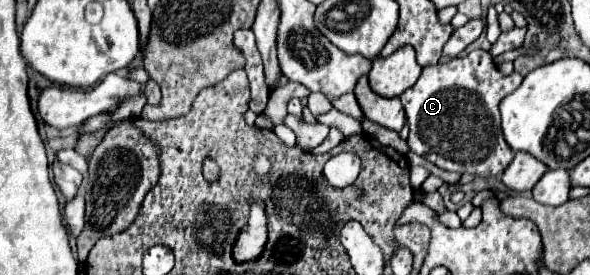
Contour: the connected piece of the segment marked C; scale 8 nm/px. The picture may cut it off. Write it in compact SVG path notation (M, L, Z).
M481 49L471 51L465 57L455 57L451 61L425 67L417 83L401 95L401 103L405 107L409 123L409 139L407 139L409 149L445 171L453 171L459 175L469 173L477 177L499 177L513 161L513 151L505 145L497 107L501 99L511 91L515 91L521 81L523 77L517 71L507 77L501 75L491 55Z

